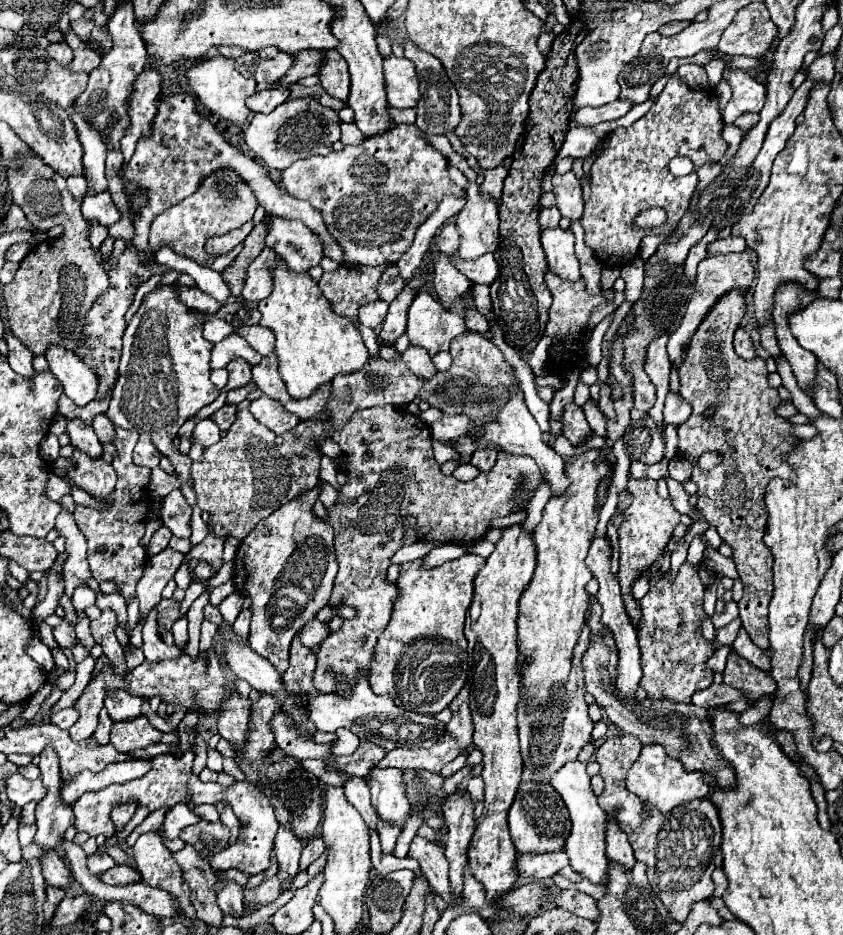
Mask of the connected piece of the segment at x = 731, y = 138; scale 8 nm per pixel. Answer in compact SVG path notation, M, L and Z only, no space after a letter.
M725 124L725 128L723 128L723 138L725 138L725 142L729 144L729 150L727 150L727 154L725 154L719 162L725 162L725 160L729 160L729 158L735 154L735 148L737 148L739 142L741 142L741 128L735 126L735 124Z

